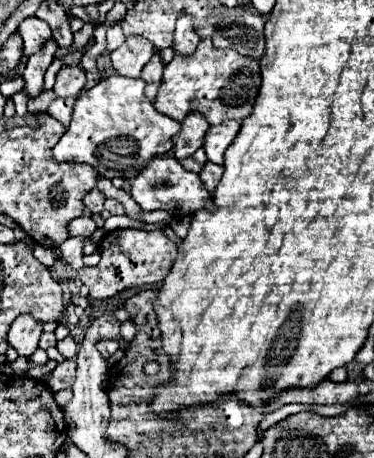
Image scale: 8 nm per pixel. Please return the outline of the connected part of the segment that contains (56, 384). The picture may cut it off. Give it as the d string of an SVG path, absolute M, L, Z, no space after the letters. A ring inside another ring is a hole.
M68 359L68 361L62 361L56 365L56 369L52 371L52 375L48 377L46 385L50 387L50 391L60 391L60 389L68 389L72 387L72 381L74 381L74 369L76 365Z

